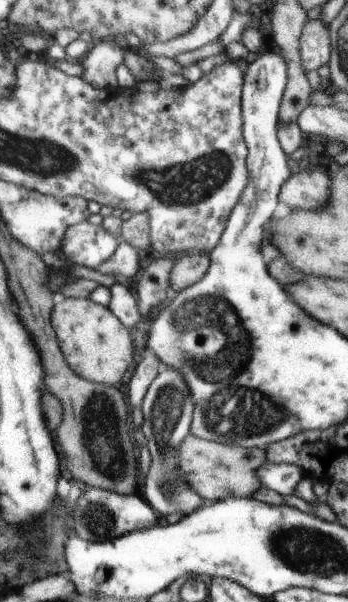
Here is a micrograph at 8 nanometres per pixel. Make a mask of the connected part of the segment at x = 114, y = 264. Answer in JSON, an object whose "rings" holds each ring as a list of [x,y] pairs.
{"rings":[[[121,235],[118,236],[118,241],[120,243],[115,254],[107,262],[104,262],[97,271],[115,275],[125,283],[137,272],[142,272],[139,267],[139,250]]]}

